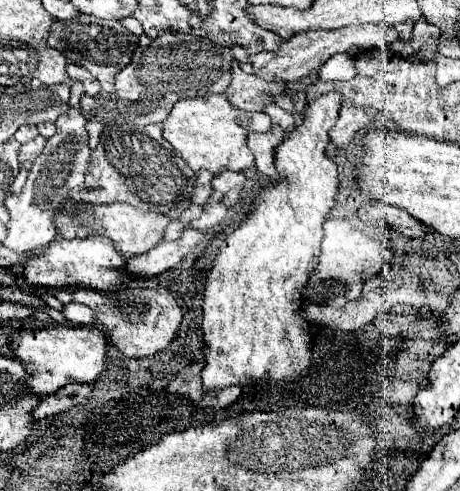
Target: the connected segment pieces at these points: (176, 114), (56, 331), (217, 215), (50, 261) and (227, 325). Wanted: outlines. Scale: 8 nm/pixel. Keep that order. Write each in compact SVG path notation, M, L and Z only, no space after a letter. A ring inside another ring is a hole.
M224 93L208 95L208 97L194 97L186 101L178 101L166 121L162 123L164 137L170 141L174 151L190 165L192 171L208 169L212 175L222 173L224 169L230 171L246 171L254 165L250 159L246 135L250 131L268 131L272 121L266 113L250 113L234 107ZM250 125L250 127L248 127Z
M56 325L40 331L14 331L10 345L16 357L22 361L24 369L28 369L29 375L32 375L28 385L34 393L40 395L49 395L68 383L98 381L108 359L108 337L94 327Z
M210 198L205 204L205 210L196 221L192 221L187 227L198 230L210 229L224 220L229 208L222 202L214 202Z
M86 237L86 239L56 239L44 249L44 253L26 259L24 277L28 285L44 285L44 287L86 287L98 293L108 293L116 285L130 279L130 273L124 267L126 259L114 249L112 241L106 237Z
M328 93L306 105L304 121L296 127L280 147L276 147L276 169L288 181L270 185L262 191L252 215L230 233L214 259L214 265L206 279L204 291L204 321L202 339L206 347L204 369L202 369L202 389L222 391L230 385L240 385L242 389L275 385L305 373L312 361L314 325L302 317L300 299L302 289L310 281L320 255L322 223L334 205L338 193L338 173L334 161L326 159L324 147L328 145L328 131L336 125L340 111L338 93Z

